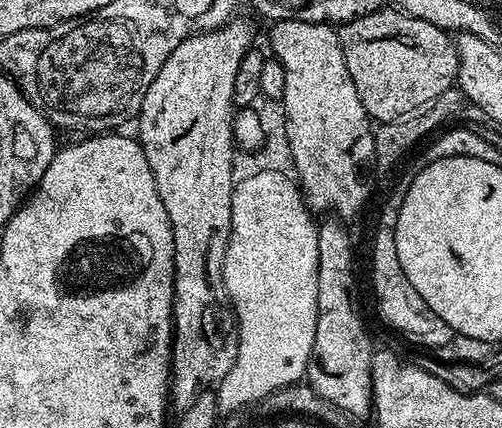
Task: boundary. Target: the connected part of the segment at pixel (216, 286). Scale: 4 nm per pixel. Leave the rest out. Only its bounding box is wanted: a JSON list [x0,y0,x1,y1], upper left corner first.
[136,16,255,411]

